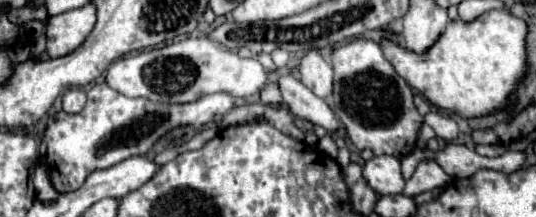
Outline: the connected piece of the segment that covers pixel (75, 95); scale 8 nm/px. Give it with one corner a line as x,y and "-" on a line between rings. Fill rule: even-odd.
71,88
65,92
63,96
63,110
69,112
69,114
75,114
75,112
81,112
81,108
85,106
87,102
87,96
83,90
79,88

